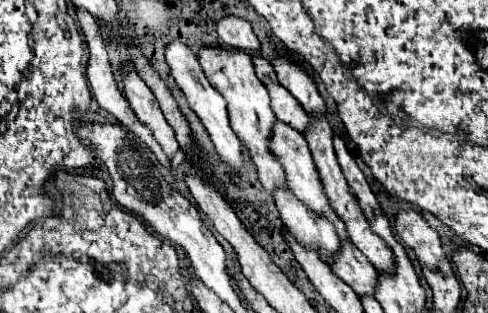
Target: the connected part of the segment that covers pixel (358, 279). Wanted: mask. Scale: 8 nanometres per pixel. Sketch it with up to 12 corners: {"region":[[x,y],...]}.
{"region":[[352,242],[330,268],[356,294],[374,294],[378,272]]}

